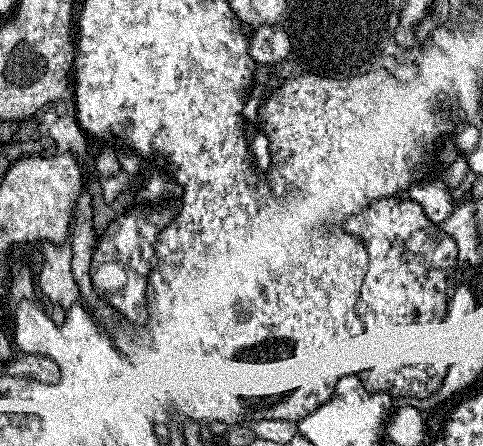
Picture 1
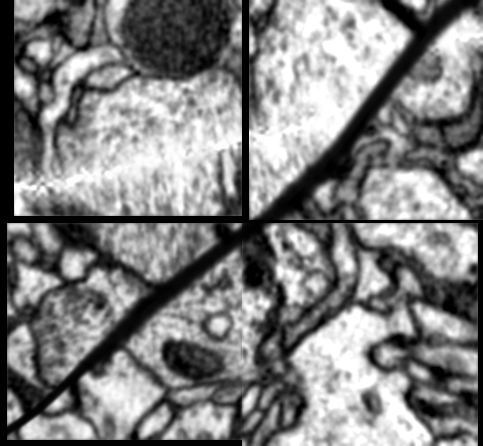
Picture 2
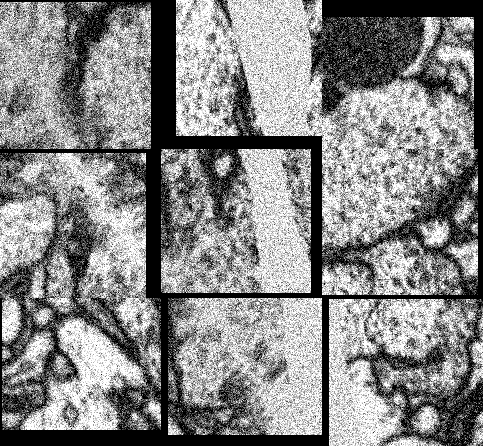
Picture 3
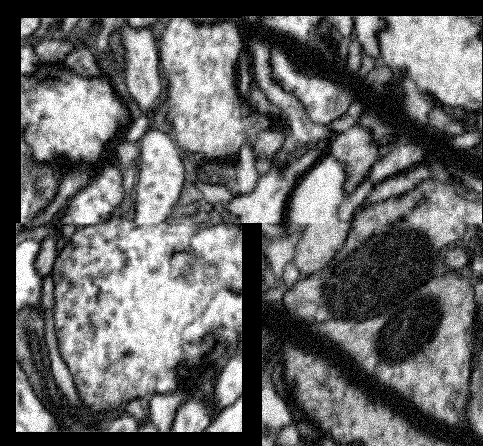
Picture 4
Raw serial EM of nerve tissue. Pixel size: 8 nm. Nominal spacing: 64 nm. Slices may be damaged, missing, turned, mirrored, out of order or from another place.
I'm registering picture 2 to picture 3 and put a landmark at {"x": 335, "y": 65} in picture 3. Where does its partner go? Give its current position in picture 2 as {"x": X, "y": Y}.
{"x": 210, "y": 55}

